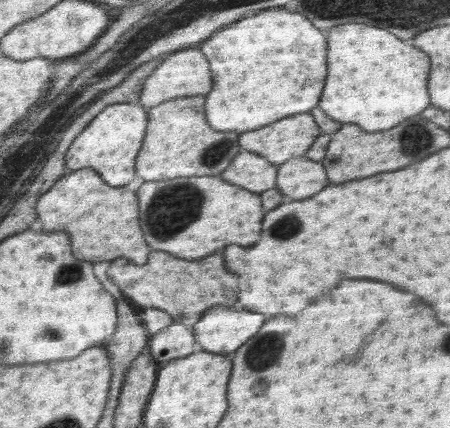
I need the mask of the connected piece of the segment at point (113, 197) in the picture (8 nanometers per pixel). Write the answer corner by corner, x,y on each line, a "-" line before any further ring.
92,168
79,169
63,175
54,186
41,195
35,205
42,231
68,232
74,257
82,261
110,261
126,257
136,265
144,265
150,247
144,241
138,221
138,196
128,188
107,185

